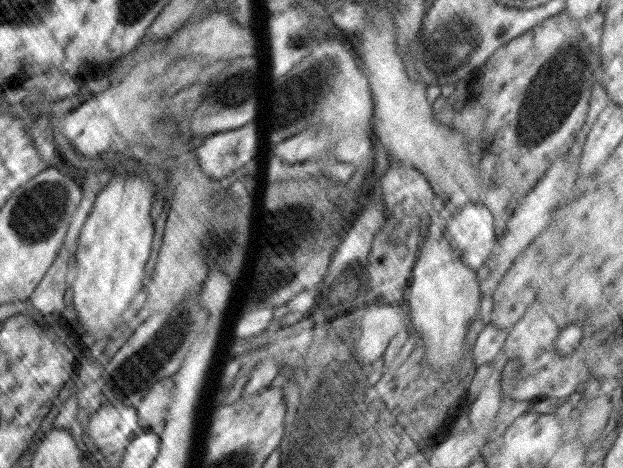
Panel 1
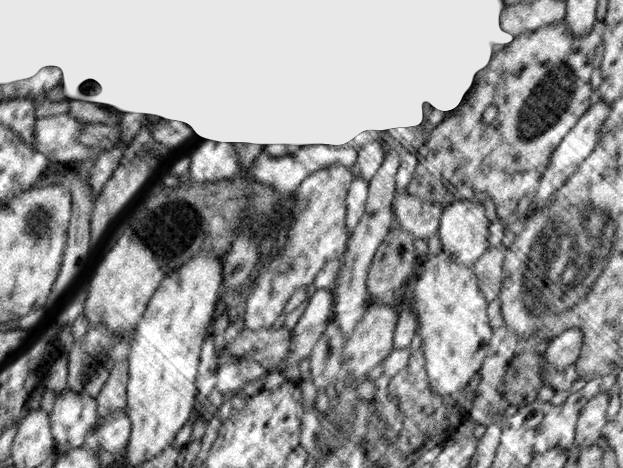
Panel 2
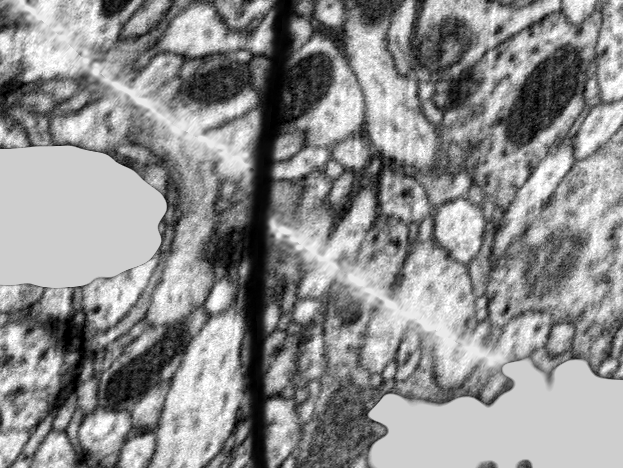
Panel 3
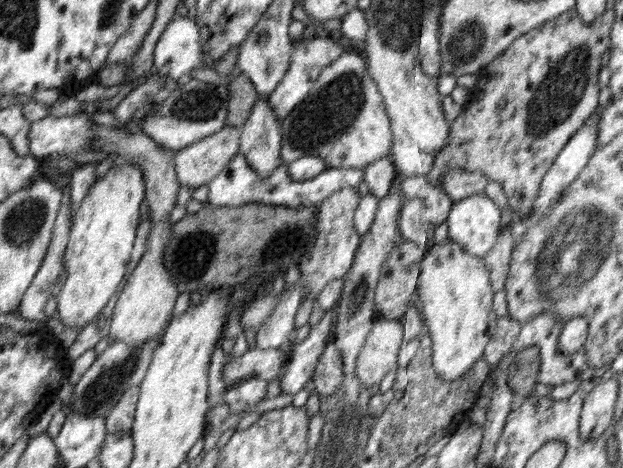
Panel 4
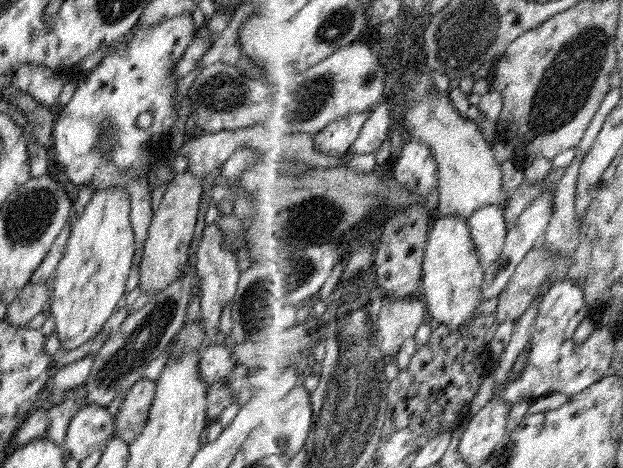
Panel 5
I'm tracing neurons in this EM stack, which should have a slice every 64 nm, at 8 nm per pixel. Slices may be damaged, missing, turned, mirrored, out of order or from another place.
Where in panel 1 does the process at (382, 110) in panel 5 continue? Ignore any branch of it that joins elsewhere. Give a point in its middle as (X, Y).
(357, 150)

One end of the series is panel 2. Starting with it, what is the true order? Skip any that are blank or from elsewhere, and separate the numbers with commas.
2, 4, 3, 1, 5

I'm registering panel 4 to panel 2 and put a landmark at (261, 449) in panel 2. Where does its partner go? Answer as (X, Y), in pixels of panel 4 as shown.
(267, 467)

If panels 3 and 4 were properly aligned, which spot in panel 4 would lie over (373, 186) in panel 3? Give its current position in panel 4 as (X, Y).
(393, 203)

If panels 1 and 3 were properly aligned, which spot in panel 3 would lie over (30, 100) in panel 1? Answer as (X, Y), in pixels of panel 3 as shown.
(30, 104)

